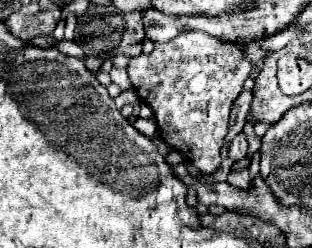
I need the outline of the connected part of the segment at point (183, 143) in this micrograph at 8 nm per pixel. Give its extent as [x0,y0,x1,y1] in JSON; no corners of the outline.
[128,30,252,174]

